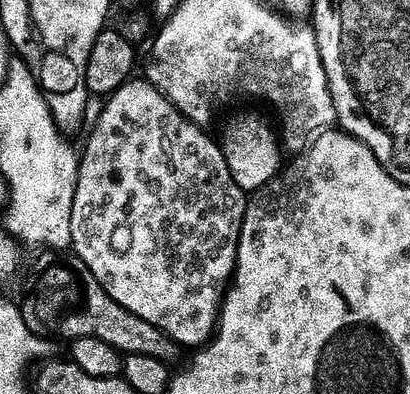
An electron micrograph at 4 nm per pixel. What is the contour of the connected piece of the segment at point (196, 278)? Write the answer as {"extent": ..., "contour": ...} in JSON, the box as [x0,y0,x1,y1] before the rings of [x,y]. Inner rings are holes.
{"extent":[72,77,249,349],"contour":[[[133,77],[112,95],[107,96],[104,112],[96,119],[96,128],[88,139],[80,160],[80,176],[74,193],[74,209],[72,210],[72,246],[76,251],[75,258],[87,267],[90,273],[122,305],[122,309],[130,309],[134,317],[142,317],[142,321],[150,321],[162,333],[170,336],[181,348],[192,347],[200,349],[212,342],[216,328],[220,322],[220,308],[225,294],[236,274],[236,258],[240,244],[240,230],[244,214],[248,208],[249,196],[240,188],[238,181],[234,181],[234,173],[230,173],[228,159],[224,156],[224,148],[207,134],[205,128],[192,123],[179,111],[154,84],[144,77]]]}

